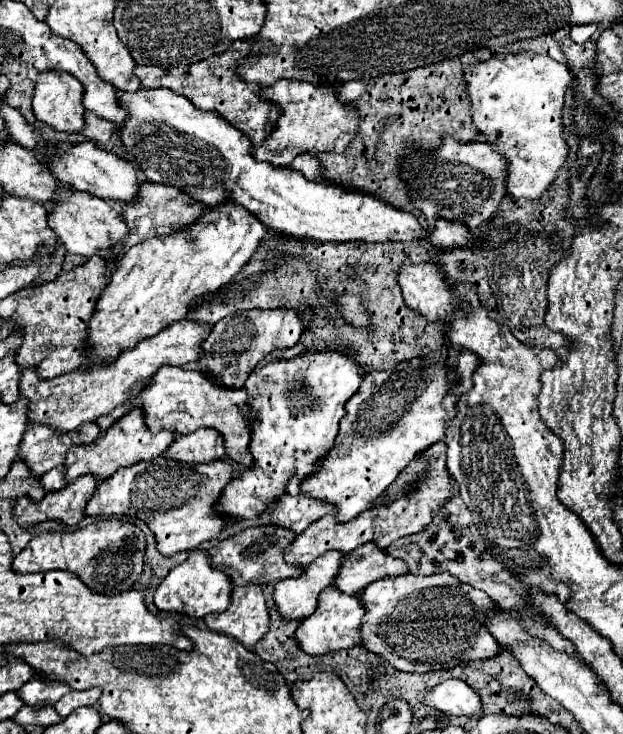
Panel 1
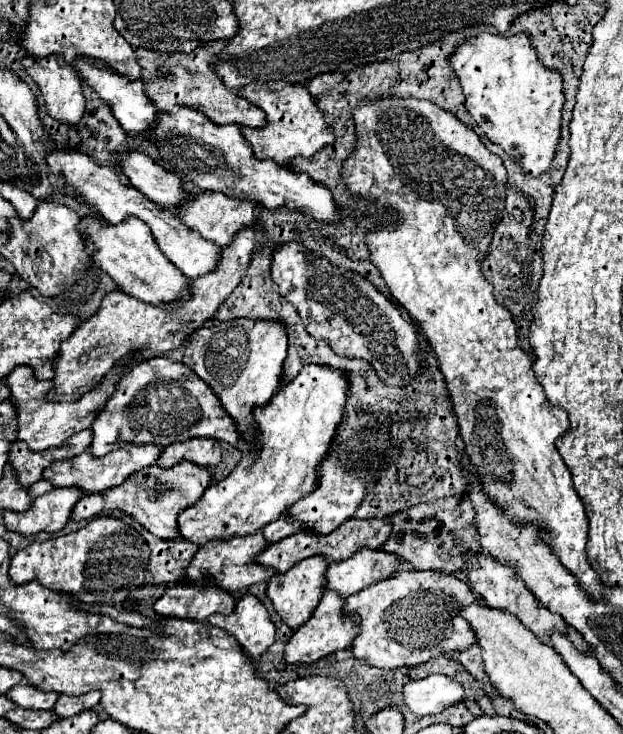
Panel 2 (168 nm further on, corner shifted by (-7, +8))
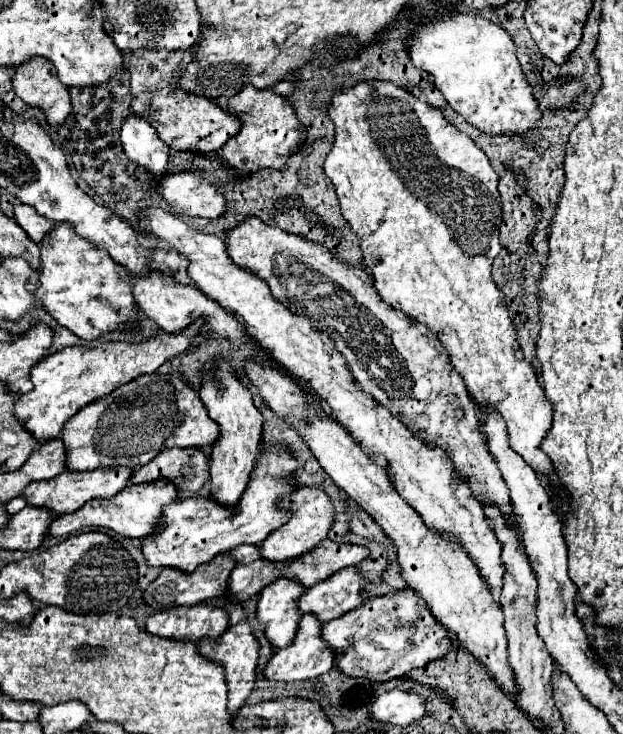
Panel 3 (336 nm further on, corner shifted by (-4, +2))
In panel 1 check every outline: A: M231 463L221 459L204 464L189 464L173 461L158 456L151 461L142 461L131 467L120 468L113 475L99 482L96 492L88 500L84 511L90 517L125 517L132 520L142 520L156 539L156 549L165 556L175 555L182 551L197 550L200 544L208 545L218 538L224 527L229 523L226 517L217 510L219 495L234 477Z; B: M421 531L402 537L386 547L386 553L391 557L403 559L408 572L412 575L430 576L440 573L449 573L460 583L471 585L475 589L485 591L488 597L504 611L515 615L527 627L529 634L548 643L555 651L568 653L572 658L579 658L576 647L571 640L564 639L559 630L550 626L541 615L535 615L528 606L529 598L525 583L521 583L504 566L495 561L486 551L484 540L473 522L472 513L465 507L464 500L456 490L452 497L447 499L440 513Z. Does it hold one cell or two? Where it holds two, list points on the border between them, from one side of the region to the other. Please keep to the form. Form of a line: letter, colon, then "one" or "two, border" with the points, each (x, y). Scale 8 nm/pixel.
A: one
B: one

